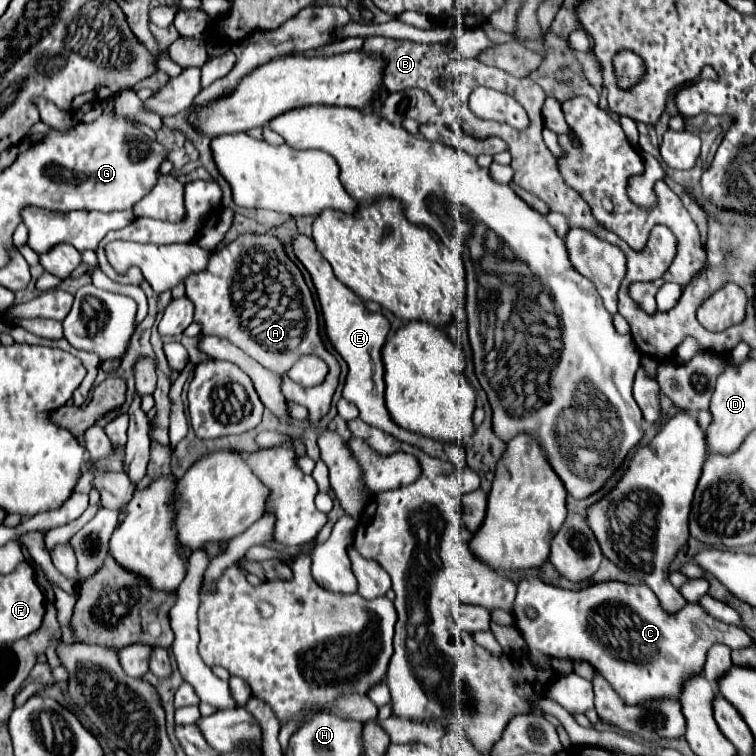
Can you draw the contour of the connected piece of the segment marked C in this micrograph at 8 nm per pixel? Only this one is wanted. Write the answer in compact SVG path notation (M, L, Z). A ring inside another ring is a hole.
M527 577L519 583L513 615L517 629L523 633L531 653L569 659L569 661L589 661L595 667L595 671L609 681L609 685L627 705L641 705L645 701L661 701L661 699L679 701L685 683L695 675L703 675L707 651L715 643L727 645L729 649L743 649L755 645L753 637L747 635L743 629L713 619L699 605L687 603L681 611L667 613L661 607L655 593L643 583L629 585L621 581L603 581L587 589L569 591L547 585L541 579ZM527 607L533 607L537 615L529 617L525 611Z

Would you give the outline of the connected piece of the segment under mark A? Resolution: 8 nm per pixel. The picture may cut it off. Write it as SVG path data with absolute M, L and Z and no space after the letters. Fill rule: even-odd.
M245 235L235 239L223 251L211 255L211 261L205 271L189 275L185 279L185 289L187 297L195 305L195 321L203 325L201 333L229 339L233 345L237 345L239 349L249 353L255 361L259 361L263 367L275 373L287 373L293 367L293 363L303 355L321 357L329 367L325 381L309 389L301 387L293 379L283 379L283 395L289 401L309 409L309 421L319 421L323 415L329 413L333 393L339 385L339 363L323 347L323 341L319 337L317 309L313 305L311 291L303 281L303 275L297 269L297 265L285 255L283 245L277 237ZM243 265L249 265L249 283L257 283L255 315L249 315L247 311L239 309L231 297L233 277ZM267 275L271 275L271 289L265 289L265 285L261 285Z

